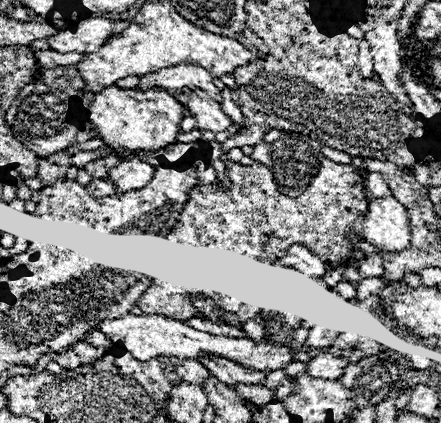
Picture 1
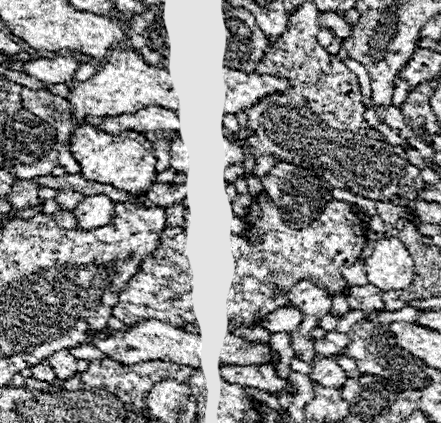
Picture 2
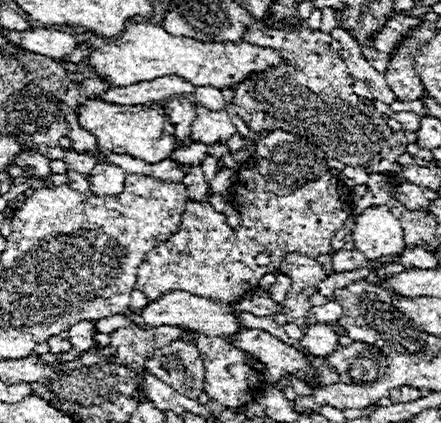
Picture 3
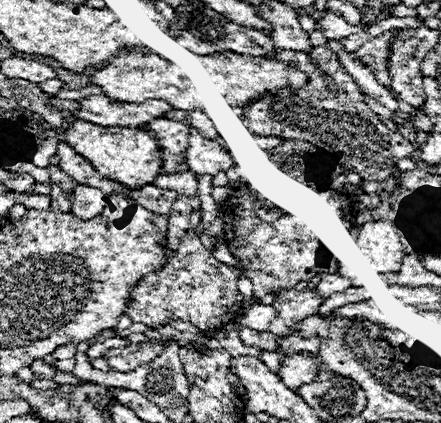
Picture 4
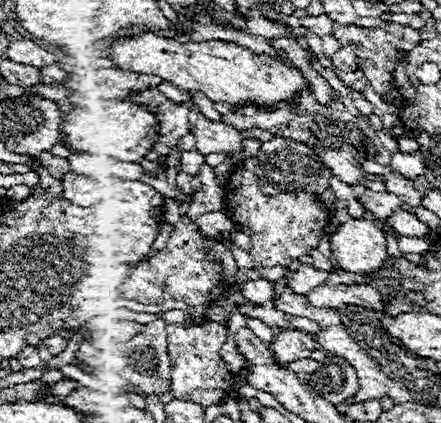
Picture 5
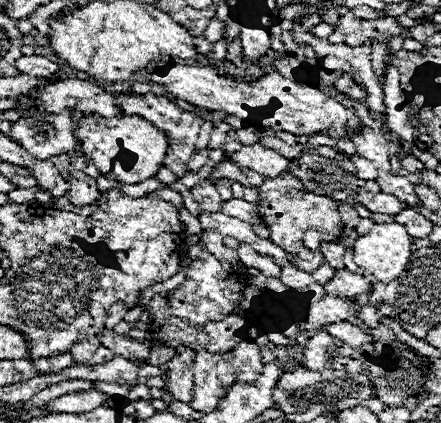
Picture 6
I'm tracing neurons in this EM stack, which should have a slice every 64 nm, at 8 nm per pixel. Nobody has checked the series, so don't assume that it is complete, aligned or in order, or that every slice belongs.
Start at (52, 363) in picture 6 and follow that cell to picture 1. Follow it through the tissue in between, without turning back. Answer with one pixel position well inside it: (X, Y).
(69, 360)

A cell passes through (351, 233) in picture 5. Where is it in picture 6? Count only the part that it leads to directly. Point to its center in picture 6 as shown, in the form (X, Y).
(386, 252)

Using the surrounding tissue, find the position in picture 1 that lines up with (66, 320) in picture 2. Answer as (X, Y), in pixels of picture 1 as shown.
(93, 311)

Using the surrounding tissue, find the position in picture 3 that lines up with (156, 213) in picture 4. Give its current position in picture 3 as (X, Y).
(170, 188)

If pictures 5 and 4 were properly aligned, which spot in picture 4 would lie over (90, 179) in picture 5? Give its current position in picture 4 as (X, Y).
(87, 191)

